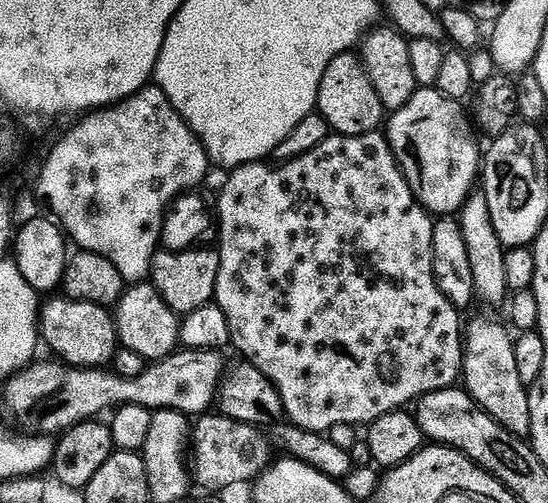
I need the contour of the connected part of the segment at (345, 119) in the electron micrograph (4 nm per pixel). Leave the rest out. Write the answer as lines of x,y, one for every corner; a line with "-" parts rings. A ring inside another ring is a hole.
352,51
341,52
327,66
323,82
319,82
316,111
339,136
365,136
378,131
387,116
379,94
375,94
375,86
371,86
367,70

